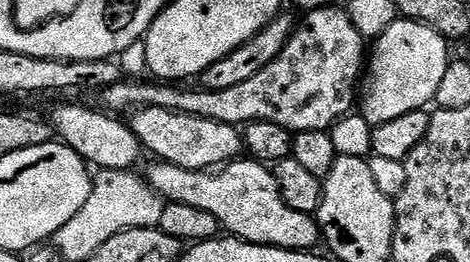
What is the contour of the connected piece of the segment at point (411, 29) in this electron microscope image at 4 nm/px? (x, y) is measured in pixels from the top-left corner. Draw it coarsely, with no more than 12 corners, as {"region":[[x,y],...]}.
{"region":[[397,19],[375,38],[359,116],[375,127],[435,102],[444,36]]}

